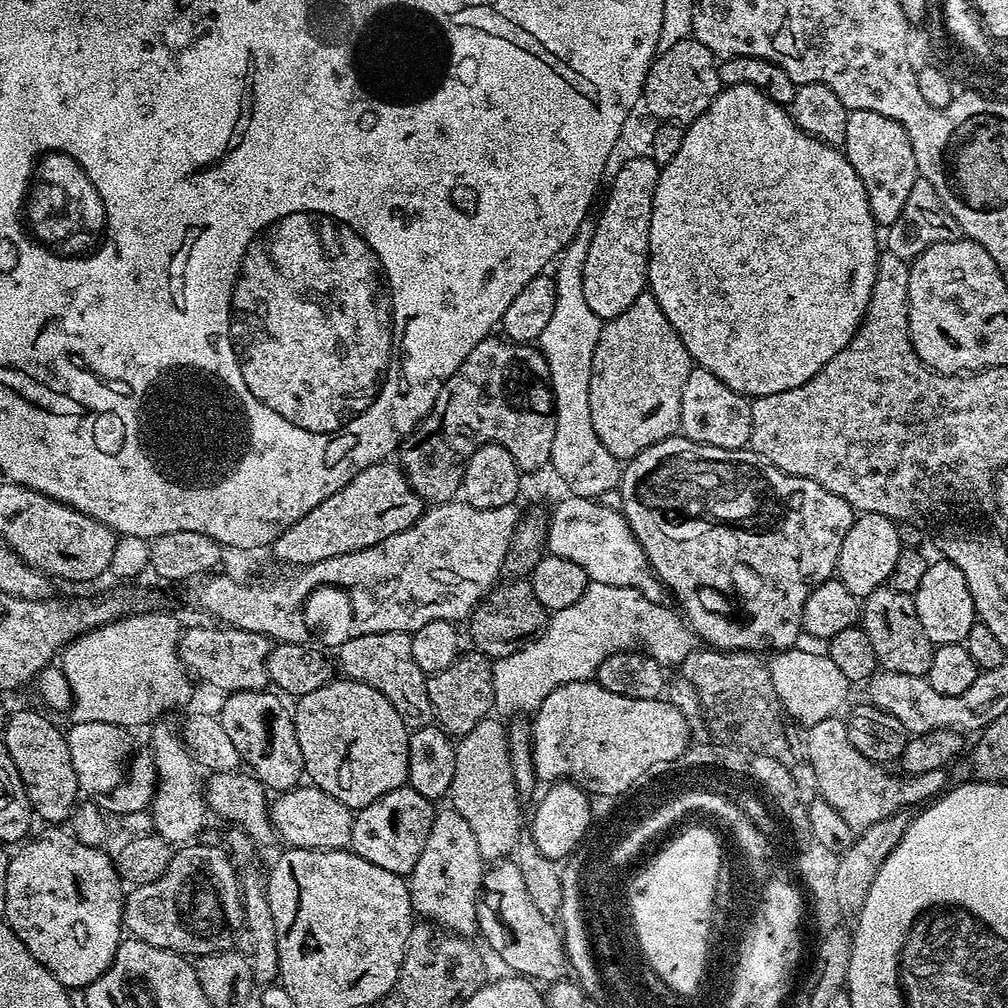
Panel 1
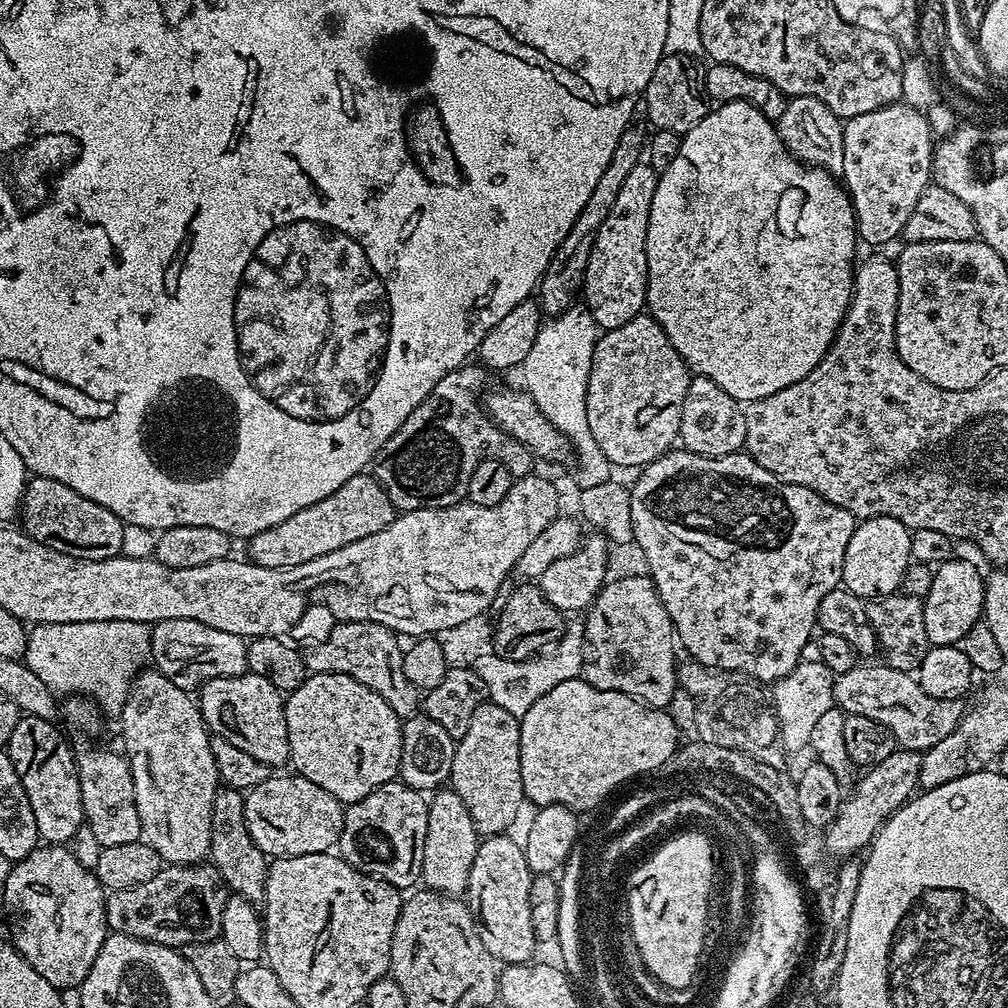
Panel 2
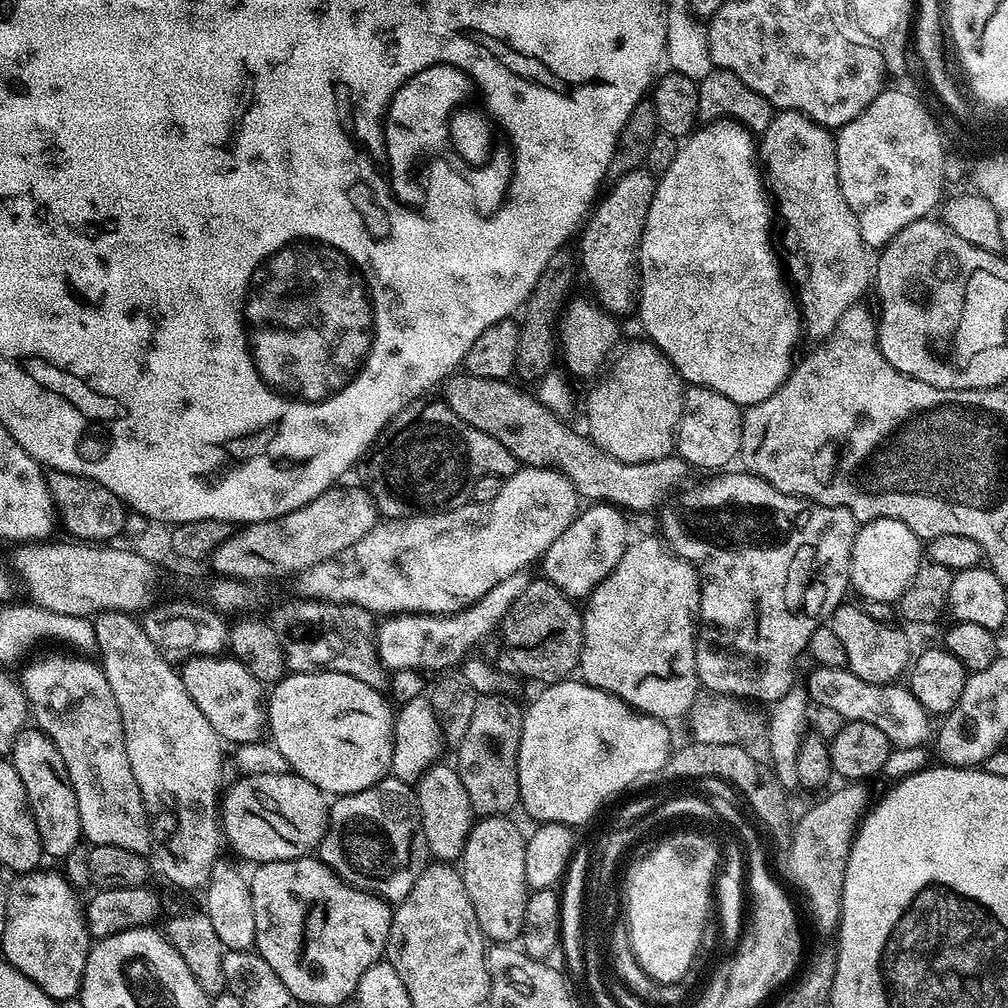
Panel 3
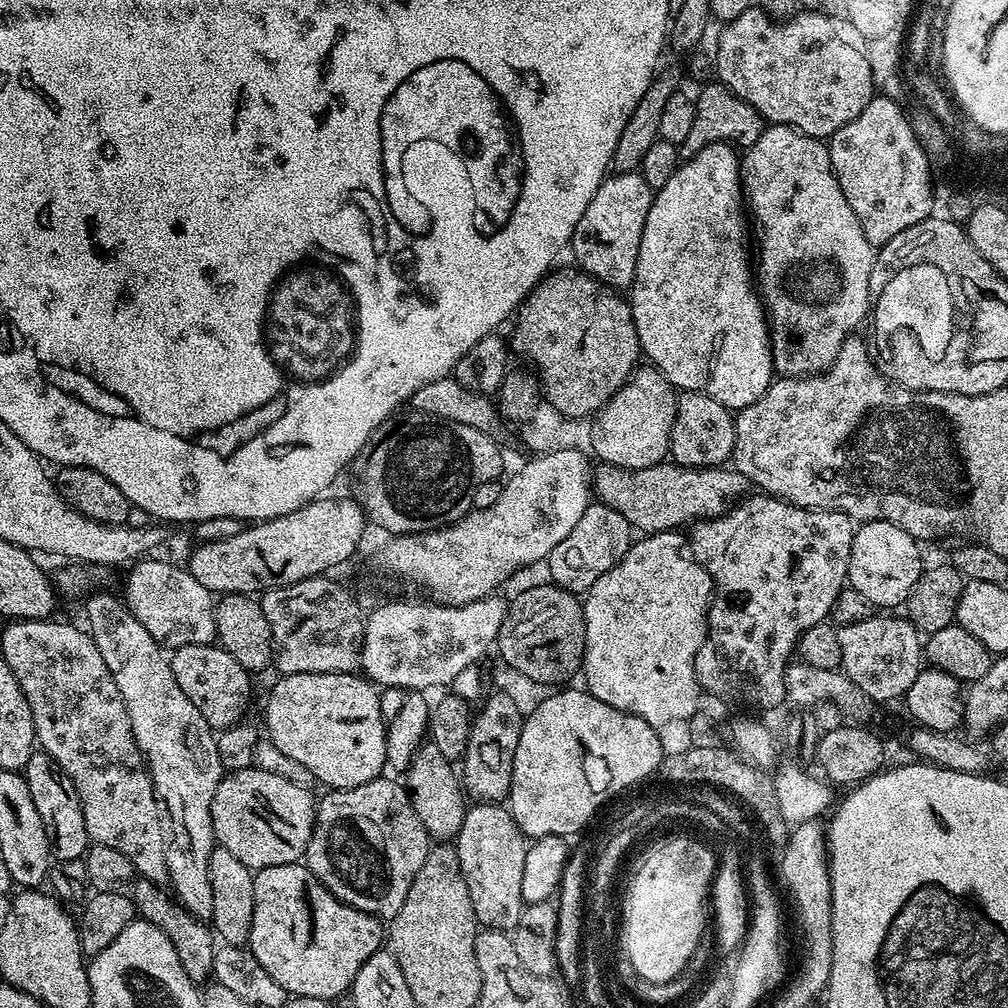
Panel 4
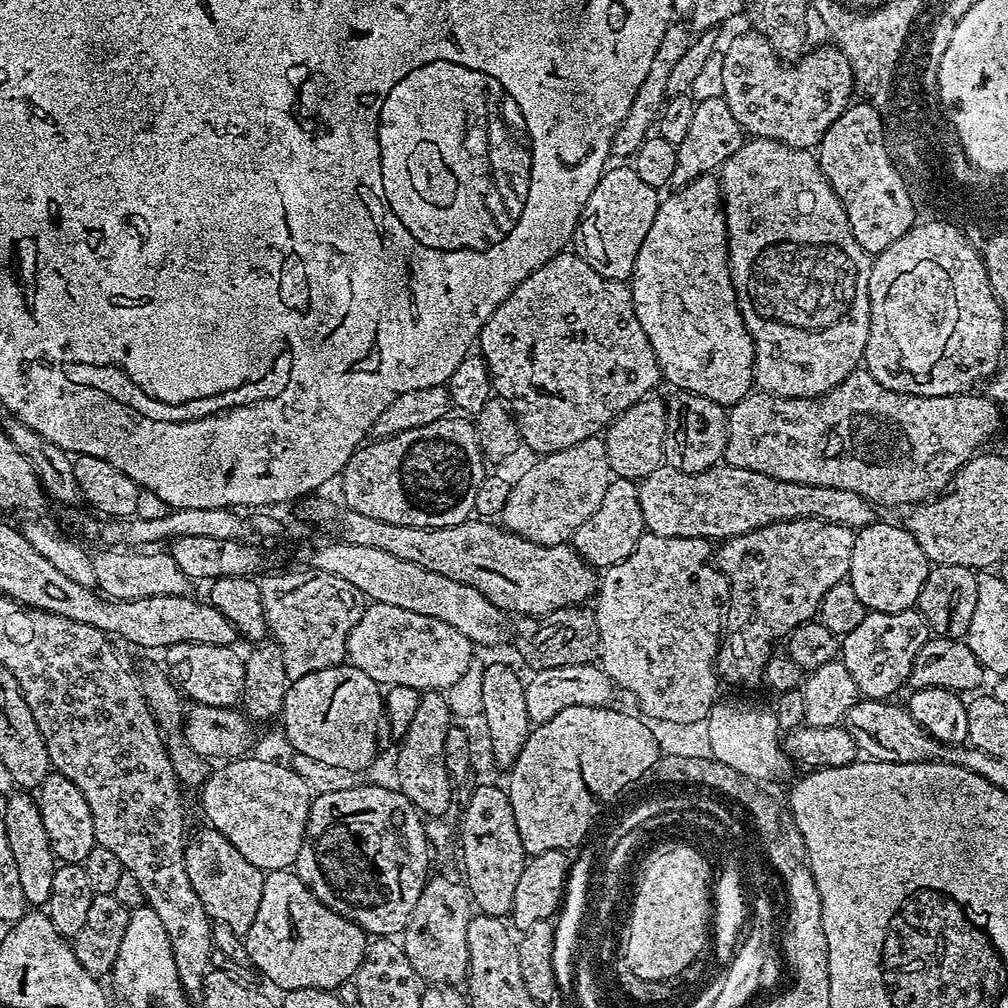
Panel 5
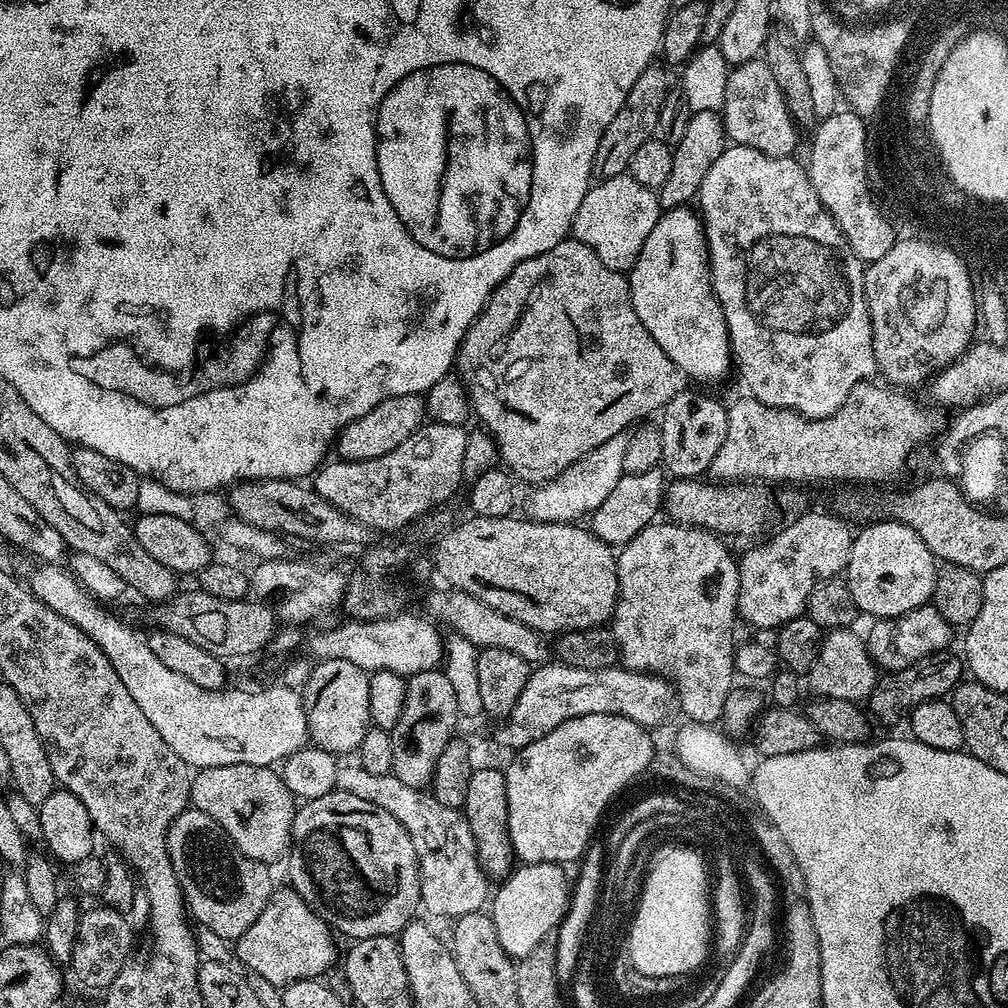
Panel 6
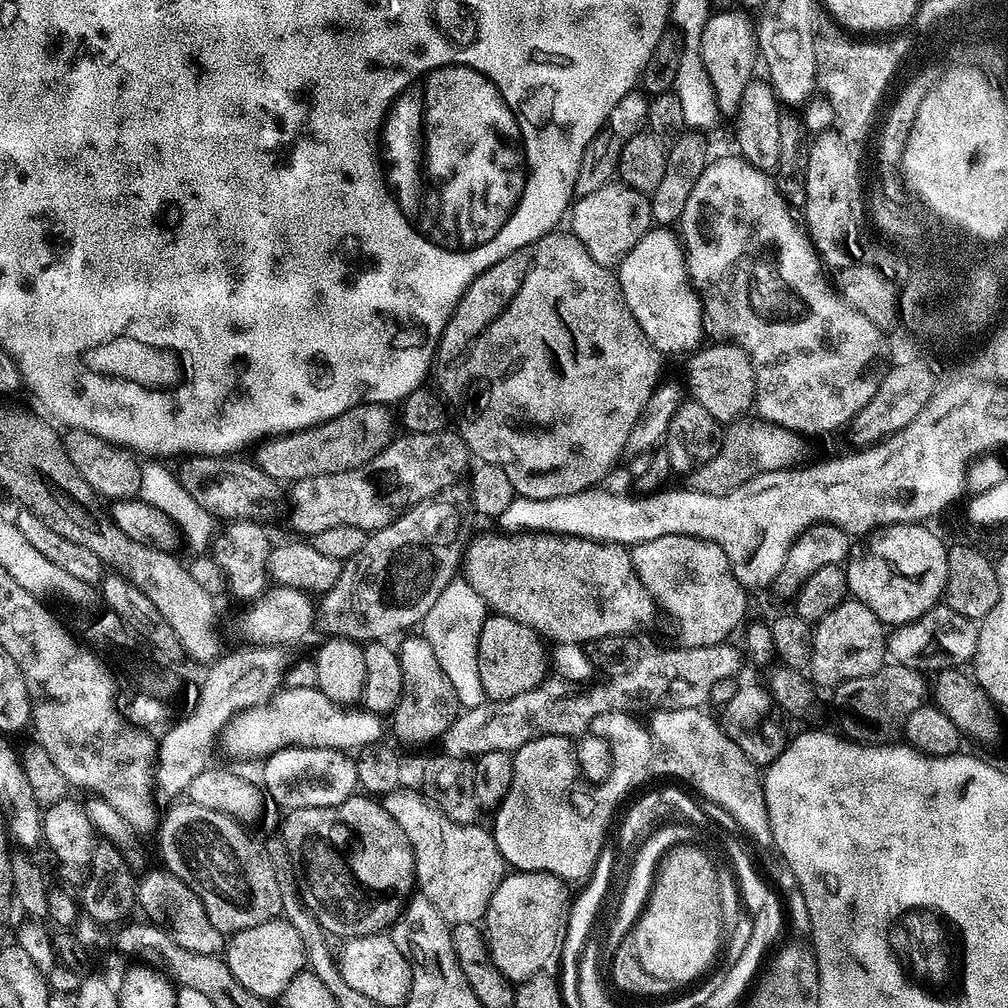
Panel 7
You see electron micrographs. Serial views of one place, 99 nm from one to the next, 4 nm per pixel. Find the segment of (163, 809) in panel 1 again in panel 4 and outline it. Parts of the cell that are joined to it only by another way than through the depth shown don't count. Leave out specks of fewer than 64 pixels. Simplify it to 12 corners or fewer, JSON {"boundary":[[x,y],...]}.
{"boundary":[[116,595],[87,627],[169,822],[175,897],[209,923],[217,735]]}

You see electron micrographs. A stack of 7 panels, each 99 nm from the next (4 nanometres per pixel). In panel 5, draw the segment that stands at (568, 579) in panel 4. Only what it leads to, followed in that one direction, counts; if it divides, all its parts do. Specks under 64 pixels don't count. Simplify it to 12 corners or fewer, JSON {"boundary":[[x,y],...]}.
{"boundary":[[637,481],[609,483],[570,543],[603,570],[645,531]]}

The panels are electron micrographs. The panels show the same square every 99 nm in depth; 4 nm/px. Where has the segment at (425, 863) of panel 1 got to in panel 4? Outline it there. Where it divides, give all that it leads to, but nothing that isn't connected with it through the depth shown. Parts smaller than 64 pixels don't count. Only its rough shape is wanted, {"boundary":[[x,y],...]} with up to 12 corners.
{"boundary":[[425,742],[406,773],[436,842],[460,833],[466,793],[453,761]]}

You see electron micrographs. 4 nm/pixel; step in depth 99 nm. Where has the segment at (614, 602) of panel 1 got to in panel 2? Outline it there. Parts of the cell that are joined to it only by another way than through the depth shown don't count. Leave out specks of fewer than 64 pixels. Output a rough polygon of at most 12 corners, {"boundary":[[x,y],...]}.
{"boundary":[[569,623],[529,660],[490,651],[474,667],[487,699],[519,718],[583,673],[583,627]]}

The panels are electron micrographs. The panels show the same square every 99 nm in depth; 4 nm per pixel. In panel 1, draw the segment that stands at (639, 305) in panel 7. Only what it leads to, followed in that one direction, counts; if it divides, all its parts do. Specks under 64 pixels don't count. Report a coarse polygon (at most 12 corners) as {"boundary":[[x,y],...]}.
{"boundary":[[729,84],[660,169],[648,288],[749,398],[847,346],[843,151]]}

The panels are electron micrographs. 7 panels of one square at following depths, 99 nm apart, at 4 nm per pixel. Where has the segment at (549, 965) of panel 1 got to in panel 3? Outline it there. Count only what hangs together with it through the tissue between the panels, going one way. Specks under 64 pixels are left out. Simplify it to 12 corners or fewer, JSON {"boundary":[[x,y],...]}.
{"boundary":[[473,823],[458,871],[489,941],[521,935],[526,836]]}

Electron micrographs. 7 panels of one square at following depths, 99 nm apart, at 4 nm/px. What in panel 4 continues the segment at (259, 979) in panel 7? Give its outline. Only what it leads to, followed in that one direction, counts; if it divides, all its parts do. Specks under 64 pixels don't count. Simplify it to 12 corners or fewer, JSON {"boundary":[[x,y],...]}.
{"boundary":[[303,862],[255,869],[247,947],[289,997],[335,1001],[385,925]]}

